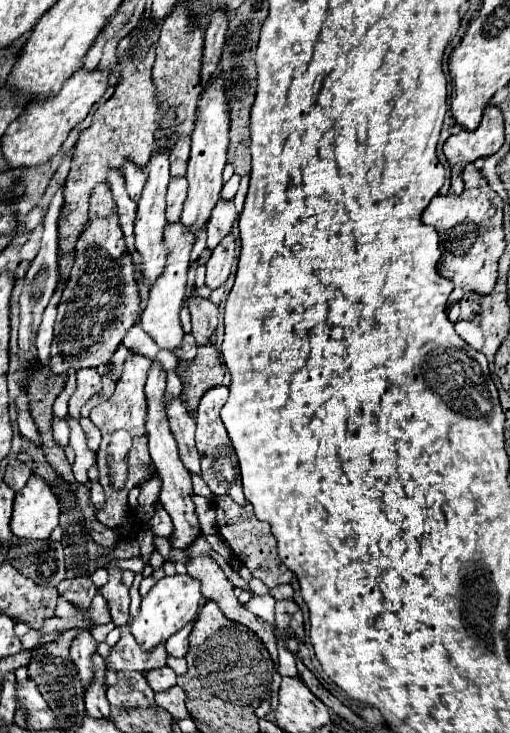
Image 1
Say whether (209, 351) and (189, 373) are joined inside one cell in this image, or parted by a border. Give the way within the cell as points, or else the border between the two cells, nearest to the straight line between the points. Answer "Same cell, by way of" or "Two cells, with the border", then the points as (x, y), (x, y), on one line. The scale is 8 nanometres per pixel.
Same cell, by way of (202, 364)

